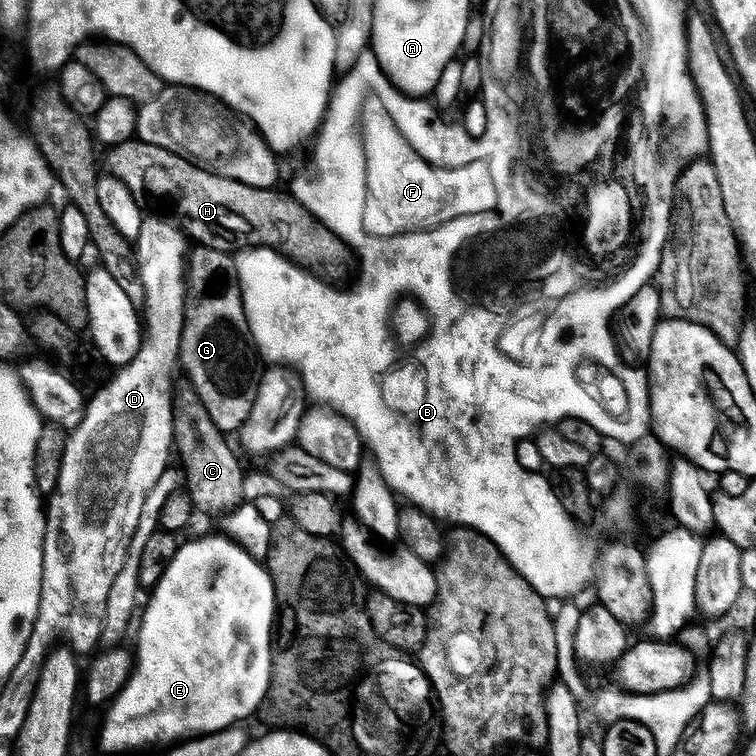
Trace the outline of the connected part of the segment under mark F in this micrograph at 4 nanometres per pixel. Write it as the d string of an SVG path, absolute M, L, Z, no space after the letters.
M378 92L369 93L361 106L360 137L367 162L367 204L364 230L388 238L429 225L444 208L448 184L438 180L436 168L409 146L388 114Z

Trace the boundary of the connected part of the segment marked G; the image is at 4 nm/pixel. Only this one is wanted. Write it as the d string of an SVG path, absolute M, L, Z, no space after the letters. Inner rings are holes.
M196 246L187 261L187 312L182 330L178 364L188 375L187 383L208 407L213 422L225 434L239 433L245 422L246 406L254 397L252 356L254 345L248 328L247 310L236 279L235 262L220 246Z

